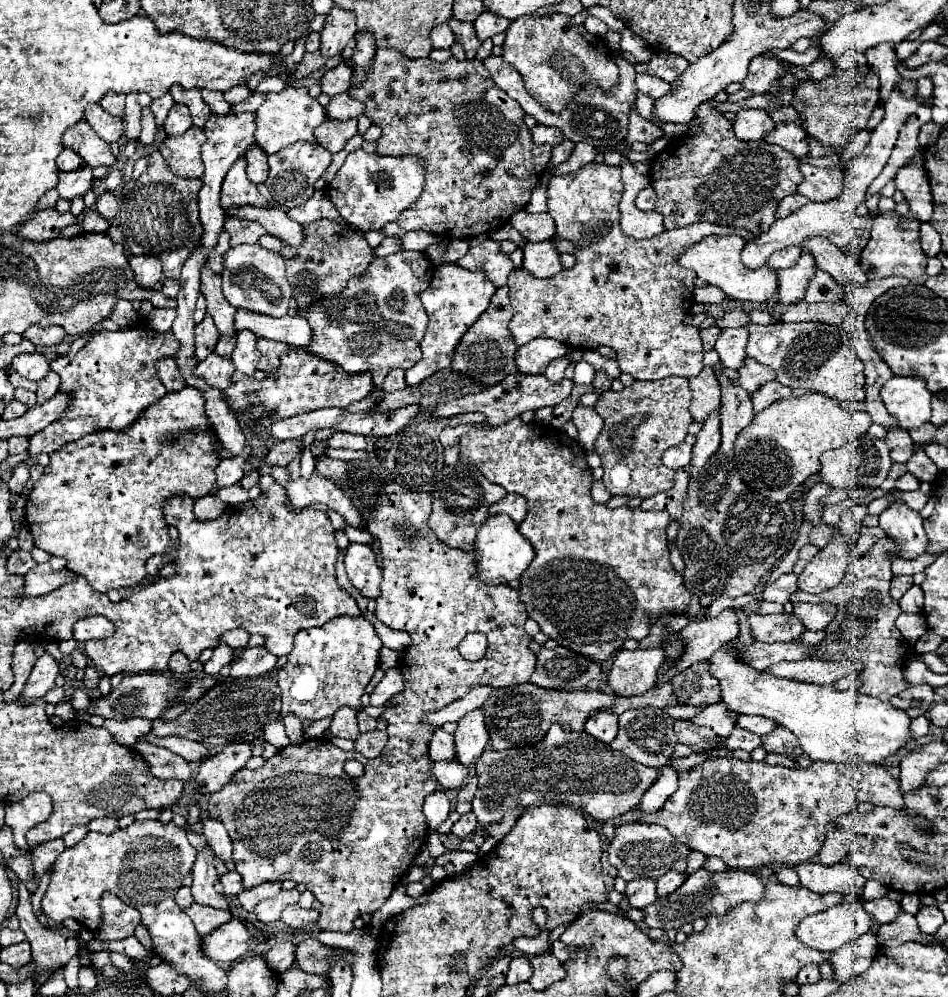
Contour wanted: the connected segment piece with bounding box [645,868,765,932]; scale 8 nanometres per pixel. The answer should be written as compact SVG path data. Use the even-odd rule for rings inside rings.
M699 868L697 872L689 874L685 884L677 888L677 892L657 898L649 908L645 908L645 924L649 928L661 928L661 930L679 930L683 924L691 924L697 918L709 918L709 916L725 916L741 902L761 902L763 900L763 880L755 876L753 872L745 870L725 870L725 872L709 872L705 868Z

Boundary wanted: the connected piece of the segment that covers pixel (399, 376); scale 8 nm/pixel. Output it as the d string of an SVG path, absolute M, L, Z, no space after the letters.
M393 368L389 374L387 374L387 378L385 378L385 382L383 382L383 390L385 392L395 392L397 388L405 388L407 384L405 384L405 372L401 370L401 368Z

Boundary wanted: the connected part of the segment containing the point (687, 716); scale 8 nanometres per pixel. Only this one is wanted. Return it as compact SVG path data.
M667 706L665 712L675 720L693 720L705 706Z

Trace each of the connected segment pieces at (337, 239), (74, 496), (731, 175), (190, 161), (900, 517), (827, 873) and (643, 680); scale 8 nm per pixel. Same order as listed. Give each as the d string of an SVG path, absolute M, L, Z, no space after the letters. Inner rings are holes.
M317 220L317 224L305 226L305 244L301 248L285 246L281 256L287 266L287 280L297 300L299 310L309 310L319 298L341 294L349 278L361 276L367 270L367 264L373 262L375 252L367 240L355 232L349 232L337 222Z
M185 386L179 392L165 394L163 400L153 404L153 408L145 410L145 416L141 416L141 420L137 420L137 424L133 424L133 428L129 428L129 432L121 432L121 436L117 436L115 432L95 432L95 434L83 436L81 440L65 444L61 450L49 454L49 458L51 458L49 466L45 468L43 476L33 484L33 490L27 496L25 518L27 518L29 530L33 534L35 546L45 550L45 552L49 552L49 554L53 554L53 556L65 558L67 560L67 570L83 574L97 592L109 592L111 588L127 588L127 586L139 584L145 578L145 568L143 568L145 560L149 556L153 556L153 554L163 554L167 544L169 544L169 528L167 528L167 522L165 522L165 516L163 516L163 506L165 506L167 498L183 494L183 496L189 496L189 498L197 500L197 498L207 496L213 490L213 486L215 486L215 468L221 462L221 454L219 454L221 452L221 444L217 444L217 442L219 440L217 440L217 436L213 432L213 426L211 426L211 422L209 422L209 418L205 414L203 392L199 388Z
M701 104L695 116L703 118L703 130L697 136L683 136L671 146L667 146L661 154L657 154L651 164L651 186L657 192L657 212L663 214L665 230L681 228L695 222L723 222L729 226L741 226L749 230L753 236L767 230L775 222L775 212L779 202L797 192L803 176L799 172L799 162L793 154L785 152L781 146L769 144L765 140L759 142L741 142L733 134L733 124L719 114L715 108Z
M197 126L189 128L189 132L181 136L169 136L159 152L167 160L171 172L181 178L201 178L205 168L201 162L201 144L205 142L205 132Z
M893 500L879 516L879 526L891 536L901 550L901 558L917 558L925 552L927 536L923 528L923 516L911 510L903 500Z
M805 862L795 866L801 886L809 888L817 894L827 892L839 892L845 894L863 894L865 878L851 868L849 864L835 864L835 866L823 866L819 862Z
M637 648L637 650L619 650L609 684L619 696L637 696L655 686L657 664L663 660L663 648Z

